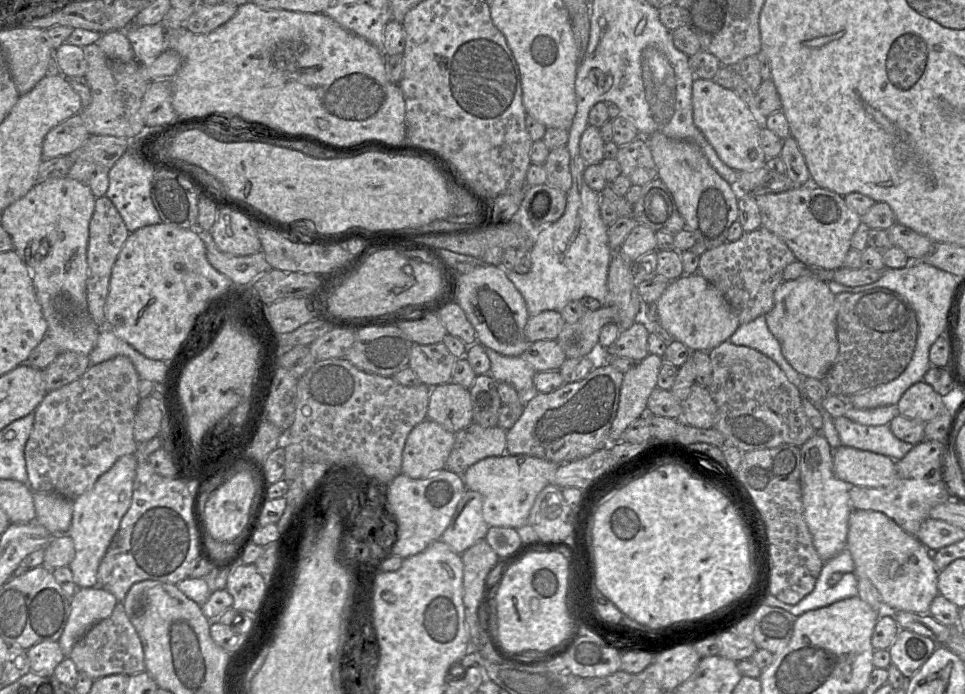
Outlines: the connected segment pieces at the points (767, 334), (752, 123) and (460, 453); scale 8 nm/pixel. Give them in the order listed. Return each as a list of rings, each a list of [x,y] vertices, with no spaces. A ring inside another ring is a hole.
[[[761,315],[749,323],[740,325],[728,341],[737,346],[755,349],[769,357],[781,368],[787,379],[797,387],[802,399],[808,399],[804,388],[805,376],[799,374],[783,356],[779,341],[767,326],[765,315]]]
[[[694,79],[692,84],[693,121],[695,126],[705,136],[716,151],[721,161],[738,172],[752,172],[766,166],[767,158],[760,146],[760,130],[762,125],[755,119],[745,102],[733,89],[727,89],[712,79]],[[750,151],[756,151],[756,156],[750,158]]]
[[[475,422],[455,433],[446,467],[463,474],[471,465],[487,457],[506,455],[507,431],[498,426],[483,427]]]

